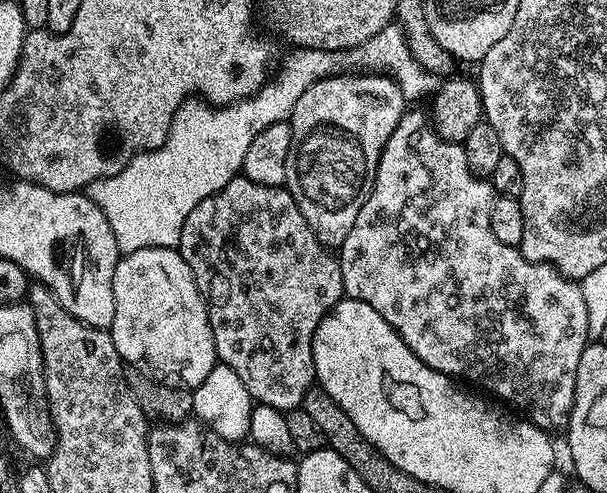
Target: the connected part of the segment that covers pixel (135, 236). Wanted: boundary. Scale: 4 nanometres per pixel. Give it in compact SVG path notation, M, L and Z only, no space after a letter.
M399 23L382 27L382 31L378 31L378 35L366 39L366 43L362 43L358 47L338 51L297 48L292 52L294 53L285 59L284 66L280 69L280 78L277 79L276 85L265 83L253 97L219 107L207 104L200 99L185 101L183 107L174 115L172 132L164 140L162 148L149 149L140 153L125 169L118 171L118 175L98 179L88 186L86 190L88 197L99 207L102 215L106 215L106 223L110 223L110 231L114 231L114 239L118 243L121 254L142 251L150 247L170 249L179 246L186 215L190 215L190 211L194 211L194 207L198 207L198 203L202 203L202 199L222 191L222 187L226 187L226 183L230 183L237 177L243 170L246 151L249 150L250 143L254 143L256 136L262 131L266 131L266 127L288 121L298 99L302 99L302 91L314 87L314 83L327 77L339 77L341 74L355 75L365 71L391 75L398 83L405 102L408 103L420 103L423 97L431 98L442 84L441 78L437 74L432 73L422 63L418 63L418 59L414 59L414 55L410 51L410 43Z

